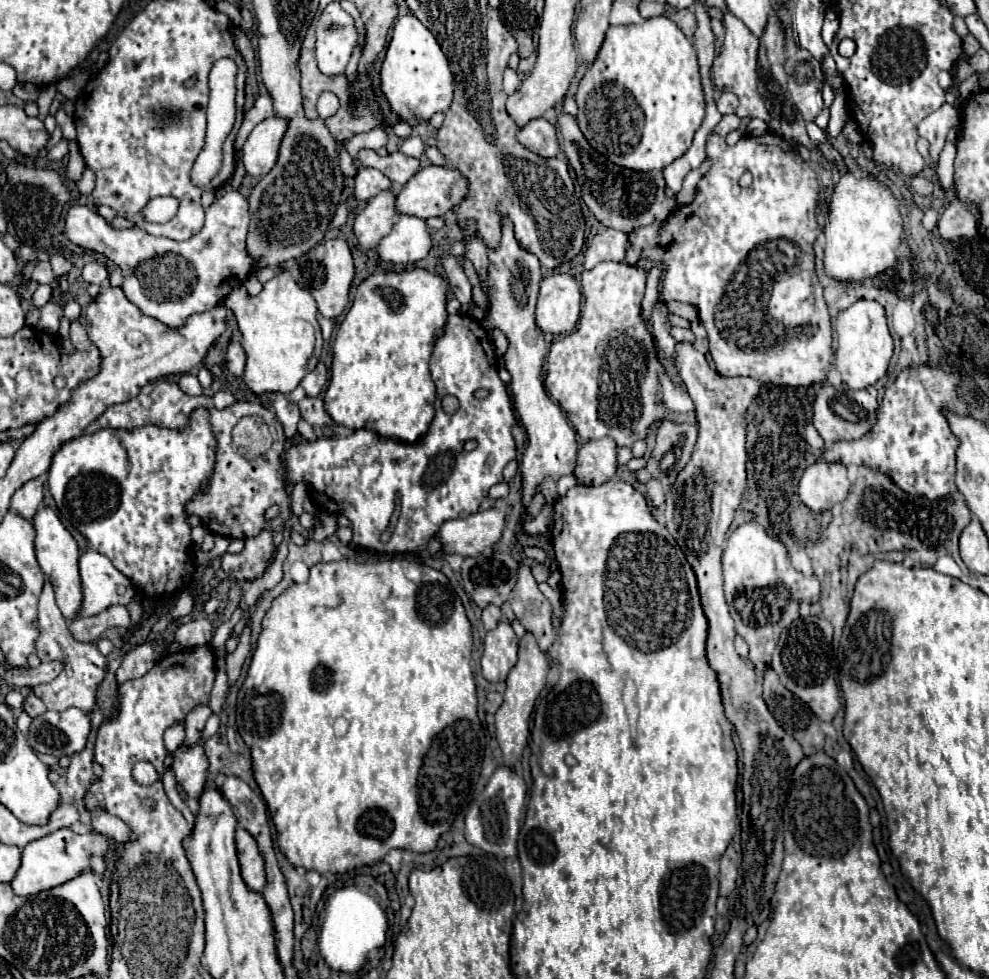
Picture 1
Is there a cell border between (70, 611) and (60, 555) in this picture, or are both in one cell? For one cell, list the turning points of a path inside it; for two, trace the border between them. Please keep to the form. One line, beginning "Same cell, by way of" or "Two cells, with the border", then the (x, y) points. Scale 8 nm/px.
Same cell, by way of (74, 594)

